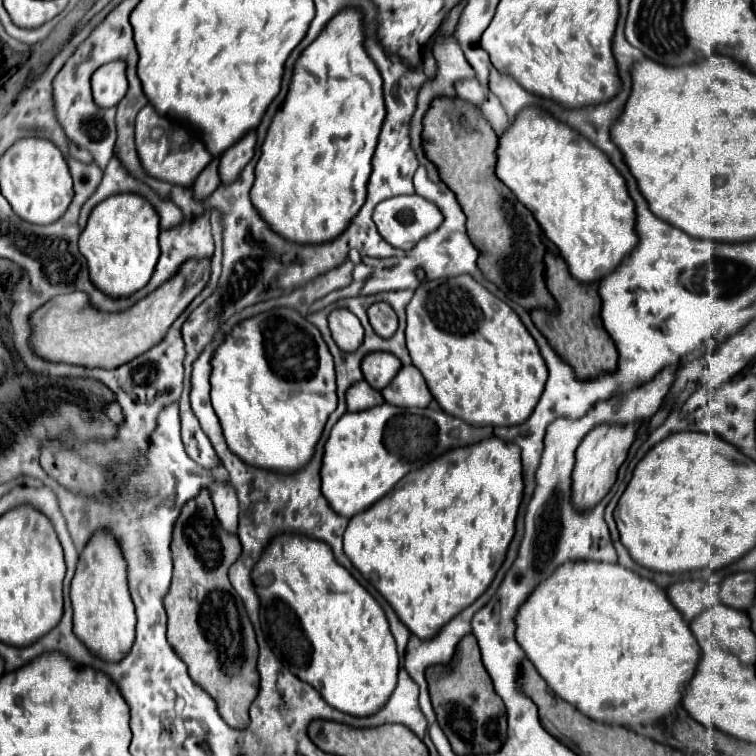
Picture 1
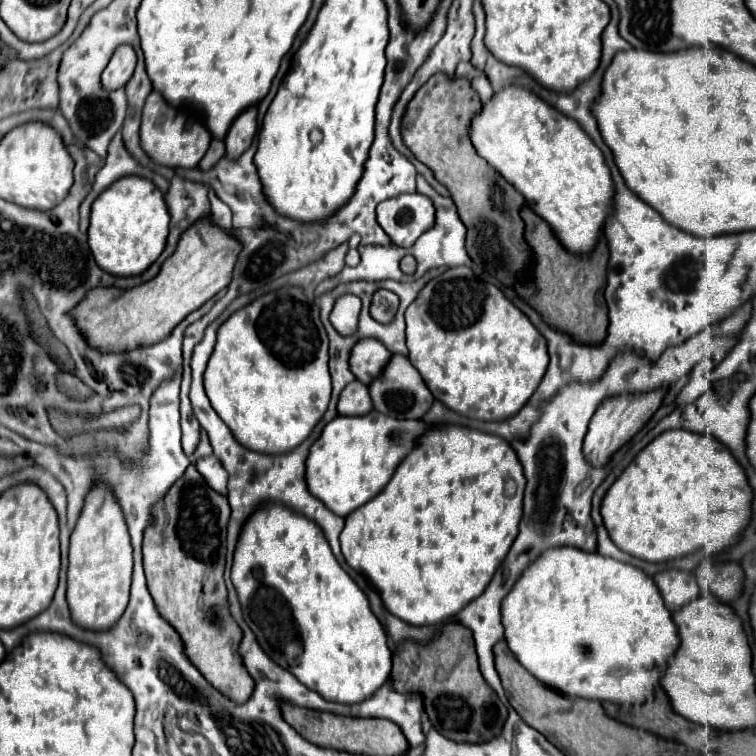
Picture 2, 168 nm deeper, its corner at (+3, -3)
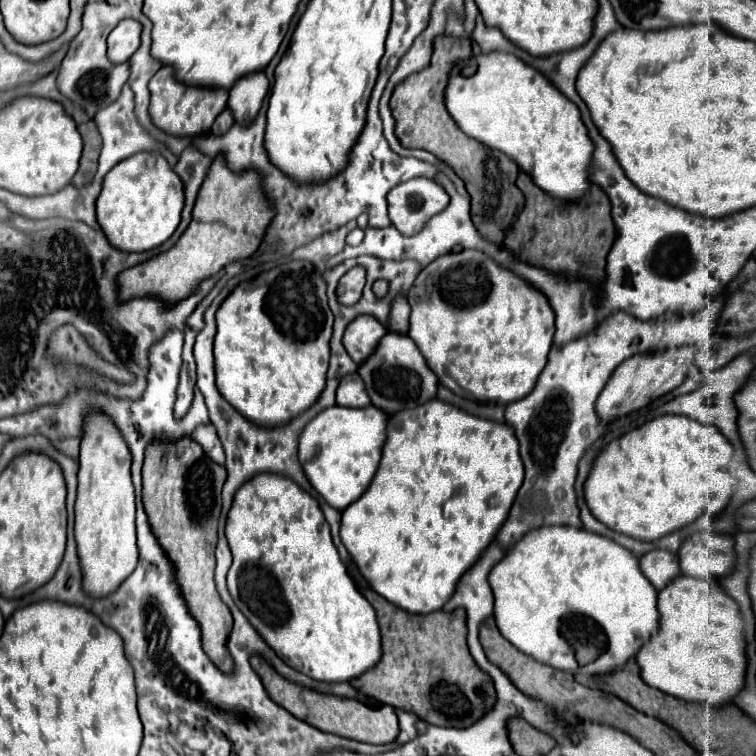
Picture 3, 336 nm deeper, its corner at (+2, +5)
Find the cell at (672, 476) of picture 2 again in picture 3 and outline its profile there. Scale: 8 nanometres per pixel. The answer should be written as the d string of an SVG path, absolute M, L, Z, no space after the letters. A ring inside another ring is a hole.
M675 414L657 416L649 422L645 422L643 426L623 434L621 438L611 440L605 448L601 448L601 452L597 454L597 458L591 464L585 484L583 484L585 502L591 510L591 514L599 522L609 526L611 530L627 534L637 540L645 540L645 542L659 540L659 538L667 536L669 532L675 532L675 530L691 524L705 512L705 508L711 502L713 492L715 492L713 474L715 474L717 466L721 466L721 498L725 498L729 502L733 480L727 470L727 458L729 458L727 452L731 454L731 444L717 428L705 426L691 418L675 416Z

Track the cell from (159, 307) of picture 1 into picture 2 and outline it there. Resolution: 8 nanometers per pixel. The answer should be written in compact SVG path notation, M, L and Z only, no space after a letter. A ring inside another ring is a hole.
M200 220L182 234L176 252L162 264L156 278L126 292L118 288L94 288L68 314L74 318L76 328L90 348L98 352L128 352L158 344L176 324L230 282L238 252L240 244L228 232L220 230L210 220Z

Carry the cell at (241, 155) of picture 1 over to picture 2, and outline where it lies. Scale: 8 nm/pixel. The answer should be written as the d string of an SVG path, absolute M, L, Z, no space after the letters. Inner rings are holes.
M256 106L244 110L230 126L230 130L224 138L226 158L238 160L238 156L250 148L254 134L256 134Z

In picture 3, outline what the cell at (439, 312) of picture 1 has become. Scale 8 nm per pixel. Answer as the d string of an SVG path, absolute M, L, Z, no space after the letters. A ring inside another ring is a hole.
M449 252L421 270L409 290L409 304L413 308L409 338L417 344L429 368L439 376L439 382L457 396L479 402L509 404L525 398L533 390L547 364L547 354L555 334L555 314L549 300L537 288L531 288L527 280L499 266L485 252Z

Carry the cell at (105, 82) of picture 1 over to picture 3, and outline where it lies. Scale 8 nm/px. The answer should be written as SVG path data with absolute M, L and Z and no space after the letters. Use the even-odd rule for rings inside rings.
M125 18L109 34L107 56L115 64L127 62L133 56L133 52L139 48L139 44L141 44L141 24L137 24L137 20Z

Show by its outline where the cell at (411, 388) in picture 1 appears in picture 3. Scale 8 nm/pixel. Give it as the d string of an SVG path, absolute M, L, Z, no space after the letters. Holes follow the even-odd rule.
M387 332L383 336L375 352L357 368L357 374L365 382L371 404L387 414L425 404L427 400L435 398L437 384L439 384L435 372L431 372L415 342L409 336L399 336L393 332Z

